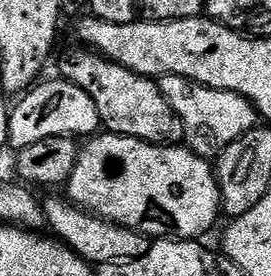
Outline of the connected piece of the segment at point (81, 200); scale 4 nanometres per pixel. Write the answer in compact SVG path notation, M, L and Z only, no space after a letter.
M98 133L80 148L77 164L67 184L68 202L90 215L97 215L120 227L140 231L146 237L197 241L217 223L222 214L220 187L214 164L206 156L197 155L184 145L144 143L131 137Z

